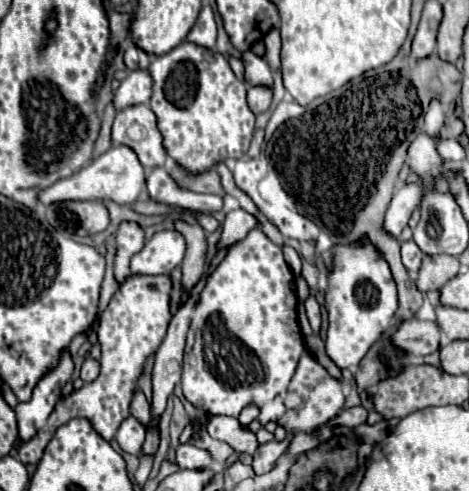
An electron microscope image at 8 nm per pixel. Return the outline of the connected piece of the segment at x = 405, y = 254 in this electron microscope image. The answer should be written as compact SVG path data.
M410 239L406 243L402 243L402 263L406 265L406 269L416 275L418 269L420 269L420 263L422 263L422 257L424 253L418 249L418 245Z

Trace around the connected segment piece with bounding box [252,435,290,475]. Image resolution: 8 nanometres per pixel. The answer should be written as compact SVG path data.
M290 435L280 443L278 441L268 441L264 445L258 445L258 449L254 453L254 463L252 463L256 475L268 473L274 467L276 459L284 453L284 447L288 447L288 439L290 439Z

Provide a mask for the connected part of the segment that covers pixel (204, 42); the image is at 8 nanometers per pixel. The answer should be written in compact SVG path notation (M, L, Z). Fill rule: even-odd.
M206 5L200 15L198 15L198 21L194 23L194 27L190 29L186 41L190 43L196 43L200 47L206 47L206 49L212 49L216 45L217 39L217 24L214 23L214 13L210 9L210 5Z

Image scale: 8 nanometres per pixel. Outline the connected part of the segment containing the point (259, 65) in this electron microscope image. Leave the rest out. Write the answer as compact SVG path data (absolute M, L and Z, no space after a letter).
M246 51L242 55L244 67L246 67L246 81L248 85L264 85L268 89L274 87L274 79L272 79L272 71L268 67L268 63L262 57L256 57L252 51Z

